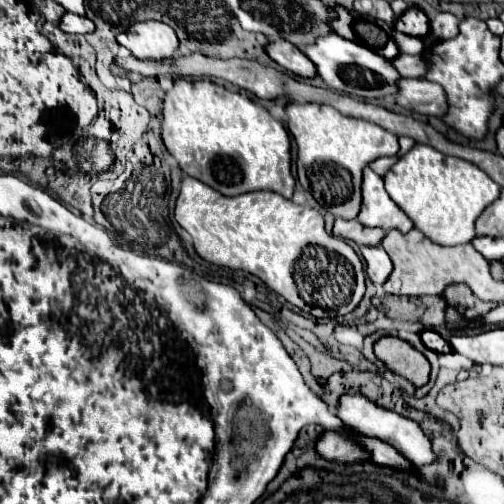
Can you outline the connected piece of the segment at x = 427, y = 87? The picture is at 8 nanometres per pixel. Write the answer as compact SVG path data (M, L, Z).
M401 78L397 82L397 98L395 104L401 108L407 108L411 112L427 114L427 116L443 116L447 110L447 100L445 92L439 84L427 82L427 80L417 80L417 78Z

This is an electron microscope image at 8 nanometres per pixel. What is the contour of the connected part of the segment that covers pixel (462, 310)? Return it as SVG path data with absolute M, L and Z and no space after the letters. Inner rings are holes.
M449 284L443 292L443 298L465 318L477 318L483 314L483 302L469 290L465 284Z

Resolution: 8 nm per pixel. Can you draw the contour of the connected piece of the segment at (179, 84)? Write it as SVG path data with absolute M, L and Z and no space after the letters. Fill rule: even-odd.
M175 80L175 88L165 96L161 136L185 174L225 196L255 190L273 190L285 198L293 196L289 132L263 106L237 90L229 92L211 80ZM195 96L199 98L199 112L195 112Z

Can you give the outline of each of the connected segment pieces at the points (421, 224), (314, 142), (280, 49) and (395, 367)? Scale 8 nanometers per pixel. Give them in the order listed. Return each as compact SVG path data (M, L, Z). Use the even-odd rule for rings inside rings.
M417 144L403 154L383 180L391 200L413 220L415 228L441 246L471 242L475 238L475 220L501 196L501 186L479 166L461 158L445 156L427 144Z
M291 102L287 114L287 128L299 146L297 172L301 186L333 216L355 220L361 210L363 168L381 156L395 156L399 152L397 136L369 120L343 116L333 106L325 104Z
M279 38L277 42L269 42L269 46L265 46L265 52L269 54L271 60L275 60L279 66L297 76L313 78L317 74L313 62L309 62L309 58L305 58L305 54L297 46L285 42L283 38Z
M383 336L373 344L373 352L391 372L407 378L413 386L429 382L429 362L417 362L417 350L409 342Z

